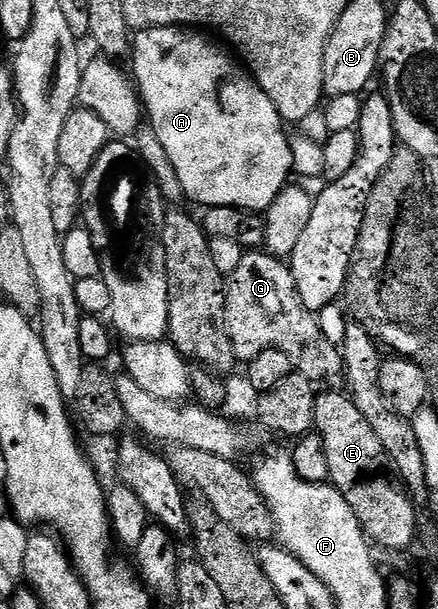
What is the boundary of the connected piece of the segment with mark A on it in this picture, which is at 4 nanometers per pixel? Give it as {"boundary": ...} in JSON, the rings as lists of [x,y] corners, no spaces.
{"boundary":[[[159,25],[156,29],[141,29],[135,34],[134,44],[131,46],[130,62],[132,61],[132,69],[136,72],[134,85],[138,90],[143,112],[146,114],[153,131],[157,133],[158,139],[162,141],[166,153],[169,155],[170,163],[174,165],[174,169],[178,173],[178,180],[184,188],[185,198],[189,202],[191,200],[197,201],[200,207],[211,207],[213,205],[238,207],[239,209],[247,209],[249,213],[263,214],[274,203],[284,187],[289,184],[290,179],[288,177],[293,176],[292,149],[288,146],[287,135],[284,134],[286,122],[274,107],[272,100],[266,95],[266,91],[262,91],[262,87],[253,79],[247,68],[239,60],[233,59],[231,61],[218,46],[211,45],[200,33],[203,32],[193,31],[188,27]]]}

